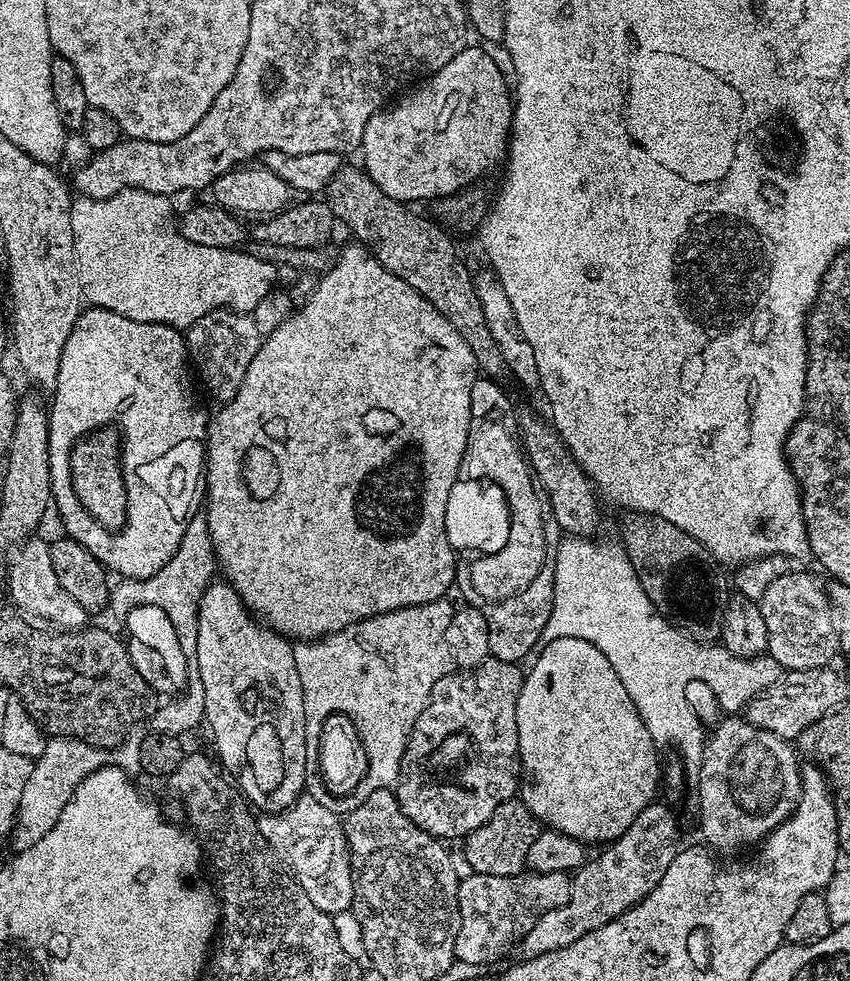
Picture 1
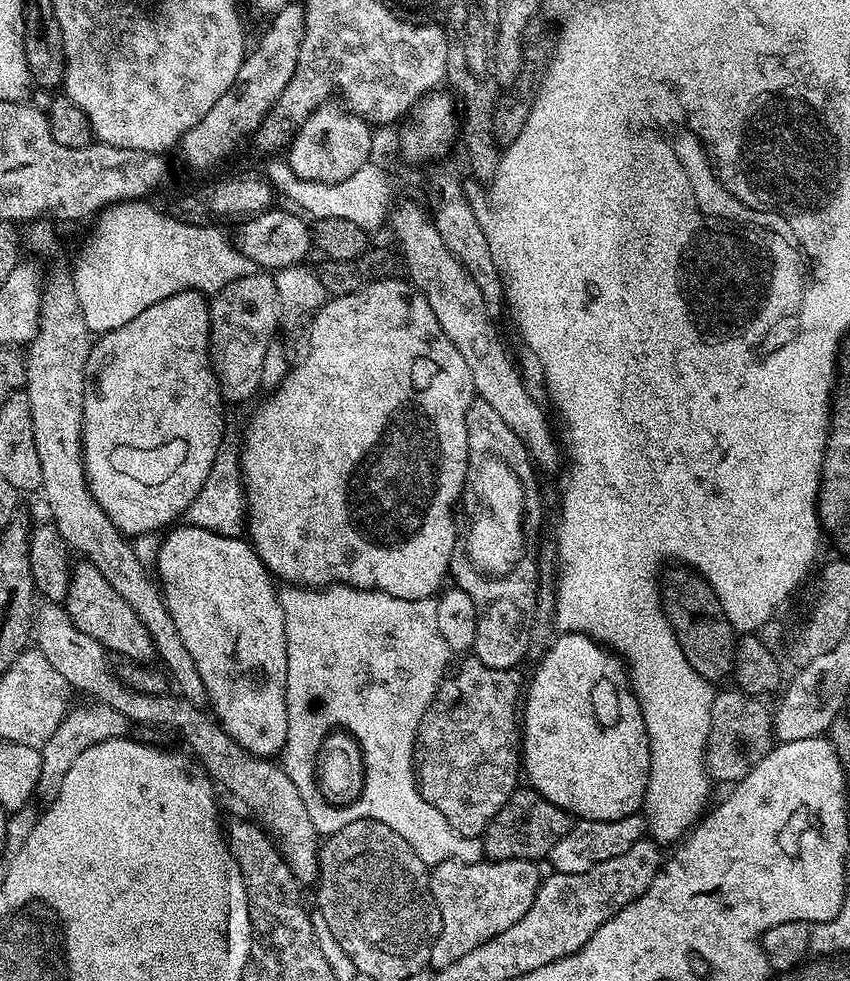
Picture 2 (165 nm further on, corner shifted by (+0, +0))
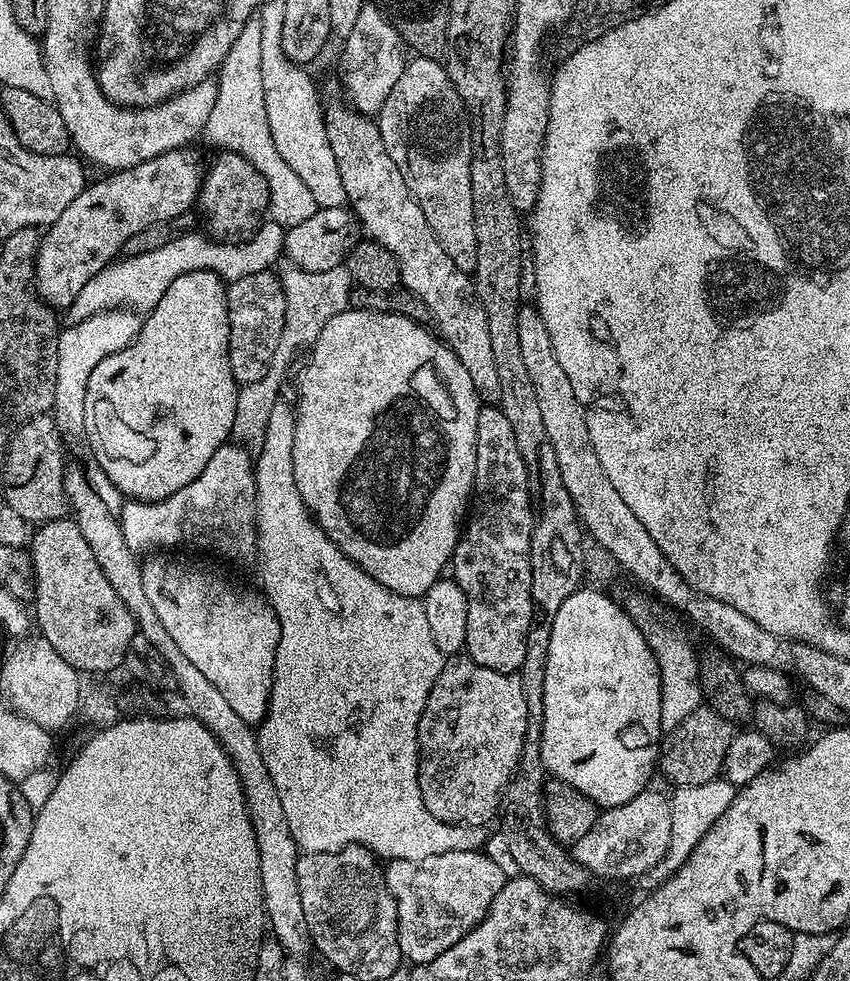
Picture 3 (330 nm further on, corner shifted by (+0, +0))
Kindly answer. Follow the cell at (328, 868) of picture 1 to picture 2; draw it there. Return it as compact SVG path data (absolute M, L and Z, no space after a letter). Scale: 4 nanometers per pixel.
M44 607L48 608L42 609L41 612L39 609L34 620L34 644L41 654L46 656L46 660L50 662L54 670L61 675L67 687L72 690L77 688L78 691L93 696L91 699L97 705L104 705L113 710L118 710L119 714L124 715L133 725L154 724L171 730L179 739L181 736L188 743L189 749L187 748L187 751L195 757L200 767L212 777L219 787L221 784L230 795L237 796L253 812L251 815L271 833L280 849L280 855L288 863L288 868L297 881L301 885L315 885L320 874L320 846L322 840L314 830L314 822L310 822L310 814L306 814L306 804L302 802L302 796L295 789L294 782L290 782L290 778L284 773L283 767L271 759L263 756L253 756L244 748L240 748L225 734L223 728L216 723L215 719L207 711L204 711L197 704L190 703L183 696L179 694L165 694L163 696L142 694L134 691L127 684L123 684L119 675L113 669L112 672L108 669L107 658L109 659L109 657L106 655L105 648L97 640L90 638L90 634L82 634L82 630L78 630L74 626L74 622L69 618L67 611L63 607Z

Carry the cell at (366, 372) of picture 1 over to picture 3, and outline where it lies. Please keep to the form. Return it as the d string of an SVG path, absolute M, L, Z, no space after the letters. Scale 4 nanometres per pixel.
M349 307L347 312L332 316L310 348L312 357L304 368L300 404L295 405L294 430L294 482L298 486L298 494L302 494L304 505L315 516L316 523L358 567L370 574L370 578L398 594L417 598L424 597L430 586L434 586L434 582L445 575L456 542L460 539L460 523L465 519L472 495L476 469L476 427L482 407L482 401L474 390L474 382L470 382L470 374L466 374L466 366L462 366L462 362L439 335L431 331L428 333L426 329L423 323L400 312L376 312L374 309Z

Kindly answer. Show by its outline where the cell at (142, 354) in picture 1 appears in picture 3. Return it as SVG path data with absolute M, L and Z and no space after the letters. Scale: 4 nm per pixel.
M194 270L190 274L182 274L182 278L174 278L162 294L155 308L143 317L140 325L140 333L136 339L120 352L113 356L102 358L98 366L88 375L86 386L86 410L84 411L83 435L88 436L88 444L92 447L91 459L104 471L106 478L118 486L121 497L128 500L165 500L170 498L182 486L190 486L202 470L206 470L206 462L214 458L214 450L218 450L224 444L229 443L234 426L234 410L238 410L238 394L240 388L237 385L234 374L230 370L230 354L228 343L230 342L230 318L228 317L228 289L226 282L218 274L210 270Z

